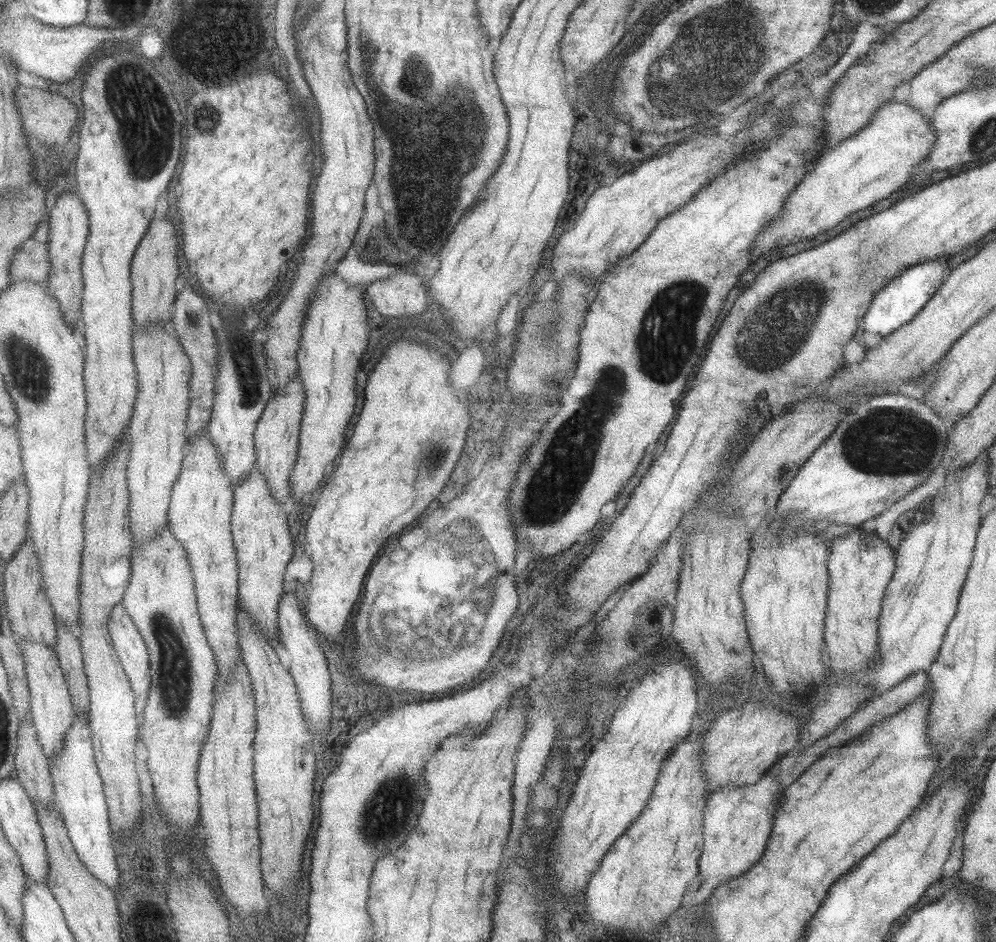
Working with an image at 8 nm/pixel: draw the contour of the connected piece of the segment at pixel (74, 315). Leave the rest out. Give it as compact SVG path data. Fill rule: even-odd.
M67 192L58 198L47 220L50 222L50 253L53 265L47 289L60 300L59 304L66 321L74 330L76 324L83 318L82 264L90 236L90 216L79 193Z

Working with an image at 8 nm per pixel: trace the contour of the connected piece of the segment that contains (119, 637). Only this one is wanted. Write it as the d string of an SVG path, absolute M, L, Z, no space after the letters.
M124 602L112 610L109 630L124 670L132 683L133 691L137 697L144 696L148 700L153 684L148 643Z

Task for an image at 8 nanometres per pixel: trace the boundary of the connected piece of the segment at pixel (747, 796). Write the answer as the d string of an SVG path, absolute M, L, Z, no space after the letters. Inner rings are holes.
M769 770L749 786L725 787L708 794L702 810L703 842L696 884L709 878L719 878L718 885L723 884L749 870L761 858L780 794L778 782Z

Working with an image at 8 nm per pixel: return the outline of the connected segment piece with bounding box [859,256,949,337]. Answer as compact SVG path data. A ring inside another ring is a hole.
M942 256L939 260L911 264L899 276L892 278L873 295L871 304L861 319L859 329L884 337L909 322L919 313L929 298L932 298L932 294L947 276L948 258L949 256Z

